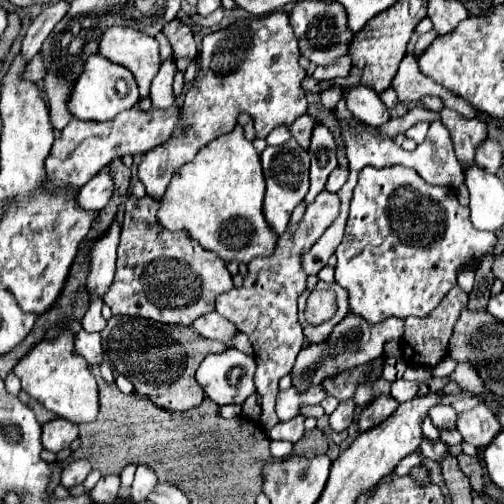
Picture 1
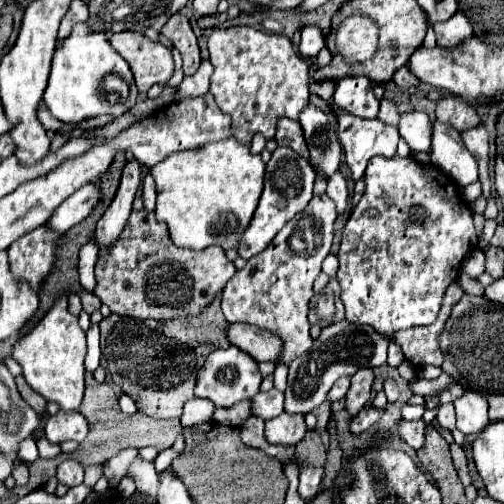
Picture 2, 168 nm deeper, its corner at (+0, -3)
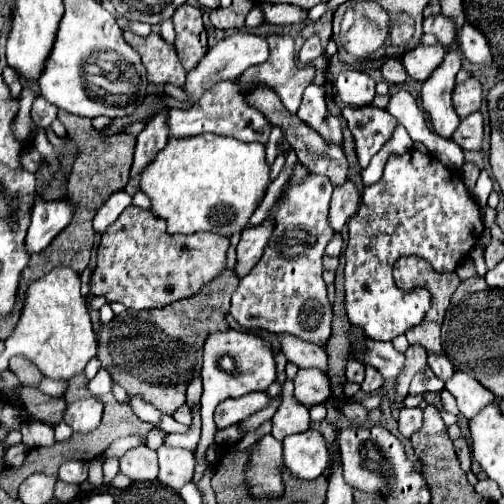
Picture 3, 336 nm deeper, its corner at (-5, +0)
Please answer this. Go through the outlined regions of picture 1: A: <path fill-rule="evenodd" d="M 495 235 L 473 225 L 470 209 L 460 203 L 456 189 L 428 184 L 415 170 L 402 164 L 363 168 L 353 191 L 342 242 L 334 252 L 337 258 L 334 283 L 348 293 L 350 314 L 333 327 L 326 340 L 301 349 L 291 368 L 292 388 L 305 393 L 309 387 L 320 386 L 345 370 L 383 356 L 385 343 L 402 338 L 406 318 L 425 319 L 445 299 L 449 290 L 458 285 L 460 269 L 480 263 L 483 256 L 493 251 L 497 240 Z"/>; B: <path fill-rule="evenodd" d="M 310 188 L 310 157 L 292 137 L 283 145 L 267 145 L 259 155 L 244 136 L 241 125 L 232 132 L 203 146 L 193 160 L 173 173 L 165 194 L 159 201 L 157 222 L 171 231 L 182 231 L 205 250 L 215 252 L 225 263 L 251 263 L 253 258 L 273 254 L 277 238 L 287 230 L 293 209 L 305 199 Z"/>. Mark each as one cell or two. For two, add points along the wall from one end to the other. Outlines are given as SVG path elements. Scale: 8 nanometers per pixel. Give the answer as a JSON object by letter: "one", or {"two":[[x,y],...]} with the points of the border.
{"A":{"two":[[350,313],[356,313],[372,322],[381,321],[392,316],[403,320]]},"B":{"two":[[260,155],[261,169],[265,182],[262,214],[266,223],[277,235]]}}

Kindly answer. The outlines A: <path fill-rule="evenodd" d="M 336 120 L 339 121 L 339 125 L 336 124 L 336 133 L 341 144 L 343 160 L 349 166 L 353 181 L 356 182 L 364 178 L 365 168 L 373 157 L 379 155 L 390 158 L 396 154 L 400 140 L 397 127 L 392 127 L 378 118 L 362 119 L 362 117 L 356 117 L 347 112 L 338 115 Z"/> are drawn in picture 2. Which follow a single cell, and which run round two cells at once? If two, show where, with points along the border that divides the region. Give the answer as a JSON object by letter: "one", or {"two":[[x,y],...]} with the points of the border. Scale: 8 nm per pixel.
{"A":"one"}

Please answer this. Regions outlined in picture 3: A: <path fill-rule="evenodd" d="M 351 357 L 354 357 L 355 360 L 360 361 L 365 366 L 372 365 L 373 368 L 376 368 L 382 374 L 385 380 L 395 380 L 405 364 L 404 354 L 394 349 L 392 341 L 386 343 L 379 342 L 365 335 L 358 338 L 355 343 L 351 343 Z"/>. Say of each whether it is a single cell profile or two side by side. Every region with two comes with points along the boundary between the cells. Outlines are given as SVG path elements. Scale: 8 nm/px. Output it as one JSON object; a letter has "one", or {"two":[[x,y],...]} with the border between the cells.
{"A":"one"}

